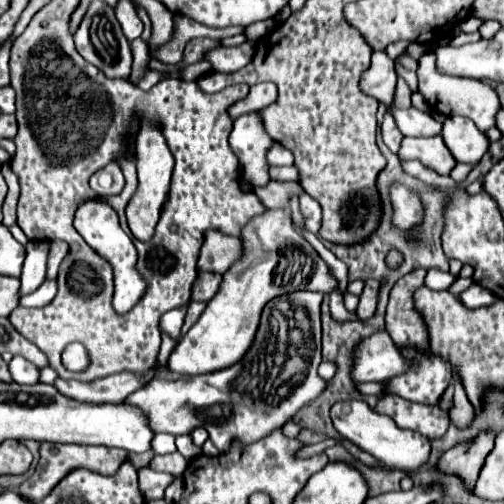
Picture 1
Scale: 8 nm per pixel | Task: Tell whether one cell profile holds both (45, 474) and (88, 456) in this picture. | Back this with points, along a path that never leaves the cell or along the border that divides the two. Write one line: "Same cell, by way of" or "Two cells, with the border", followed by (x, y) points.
Same cell, by way of (66, 466)

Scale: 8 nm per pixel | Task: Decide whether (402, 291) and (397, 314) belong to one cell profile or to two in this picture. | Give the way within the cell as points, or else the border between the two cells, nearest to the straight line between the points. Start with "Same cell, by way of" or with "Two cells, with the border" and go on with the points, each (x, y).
Same cell, by way of (401, 303)

